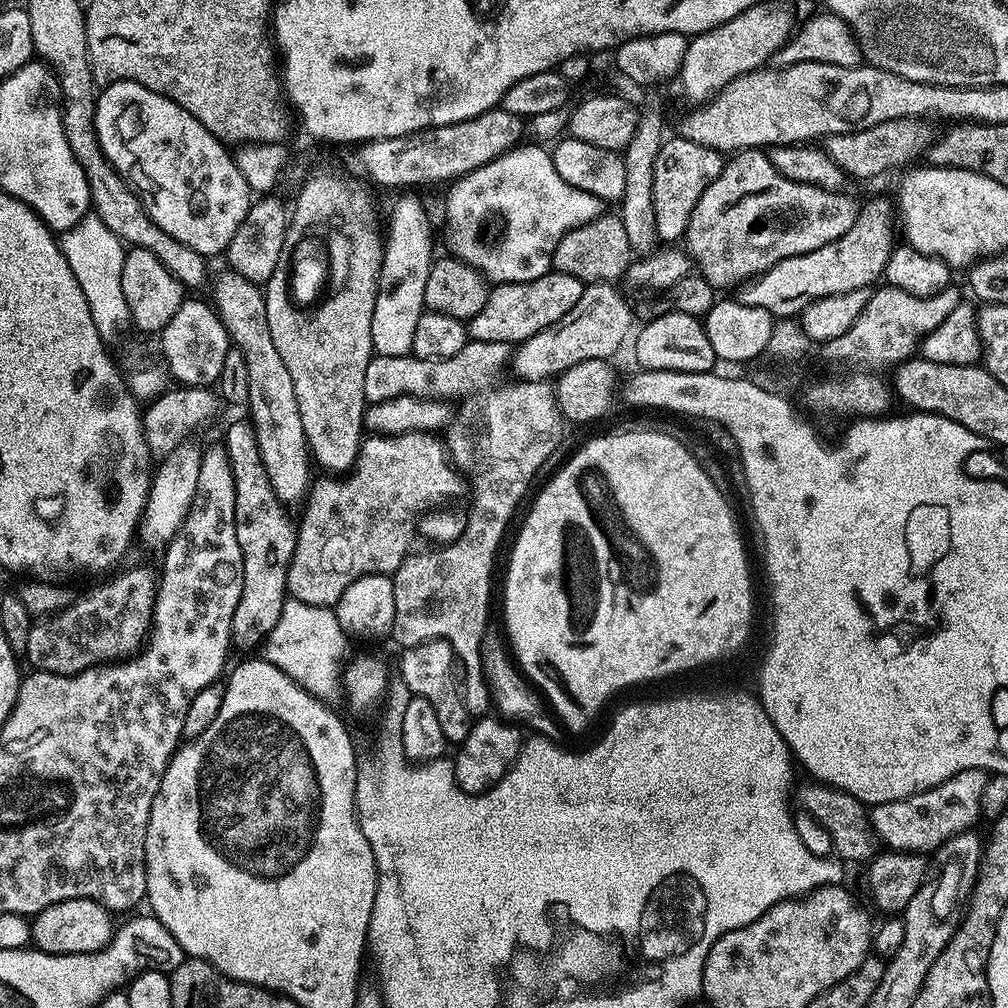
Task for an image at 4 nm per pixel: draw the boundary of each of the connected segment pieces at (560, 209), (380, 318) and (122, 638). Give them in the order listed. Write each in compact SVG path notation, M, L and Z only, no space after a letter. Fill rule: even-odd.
M536 142L528 143L521 143L498 158L478 166L478 170L470 170L465 176L451 181L449 188L452 189L444 200L444 240L448 243L447 251L457 260L476 268L493 285L530 282L553 271L552 259L554 250L558 250L558 242L562 242L570 230L596 220L606 212L605 201L586 190L578 190L578 186L570 186L570 182L566 182L562 174L554 170L552 153L547 147ZM488 212L497 212L504 219L504 237L497 244L483 244L480 241L480 230Z
M404 194L392 208L392 217L386 224L384 241L384 261L380 271L380 281L376 287L374 318L370 322L372 351L377 356L406 356L412 351L414 326L426 310L426 274L434 259L432 253L432 224L428 212L416 194Z
M132 568L129 572L124 572L121 576L110 581L109 584L104 584L101 588L93 590L89 596L84 596L77 599L75 602L68 605L67 608L57 612L47 618L41 619L39 622L33 623L30 630L30 642L28 643L27 663L32 663L31 667L38 672L53 672L54 674L62 674L63 676L77 676L79 672L85 672L87 668L107 665L109 662L123 662L139 653L145 647L146 641L149 639L152 631L152 612L156 609L156 593L158 589L158 576L155 572L152 573L148 568Z

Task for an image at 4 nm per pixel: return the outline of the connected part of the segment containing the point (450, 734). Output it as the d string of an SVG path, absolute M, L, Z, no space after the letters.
M423 640L421 644L415 644L413 648L403 649L400 656L400 676L399 679L408 687L409 693L418 698L426 698L430 702L430 707L434 709L434 714L438 717L438 723L442 725L442 734L448 740L449 745L459 746L466 742L466 738L472 729L474 718L466 710L461 689L458 687L458 676L452 673L452 660L454 664L454 653L448 640Z

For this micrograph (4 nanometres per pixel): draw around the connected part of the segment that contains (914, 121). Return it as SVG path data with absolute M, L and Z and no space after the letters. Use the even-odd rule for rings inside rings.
M911 116L890 122L878 122L866 130L847 132L827 137L826 150L830 158L844 171L845 177L856 180L868 180L871 176L880 176L891 168L904 168L915 165L916 160L927 153L933 143L932 128L927 119Z

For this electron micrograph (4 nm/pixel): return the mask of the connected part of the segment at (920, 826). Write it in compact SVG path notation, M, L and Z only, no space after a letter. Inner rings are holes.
M981 768L962 770L958 774L954 774L954 778L946 778L946 782L942 782L930 790L919 792L910 798L875 805L870 812L872 828L883 843L884 840L888 843L885 845L889 849L898 852L935 853L936 849L942 847L951 836L957 836L960 832L969 831L973 827L972 823L981 819L982 790L986 790L988 778L989 773L982 771Z

